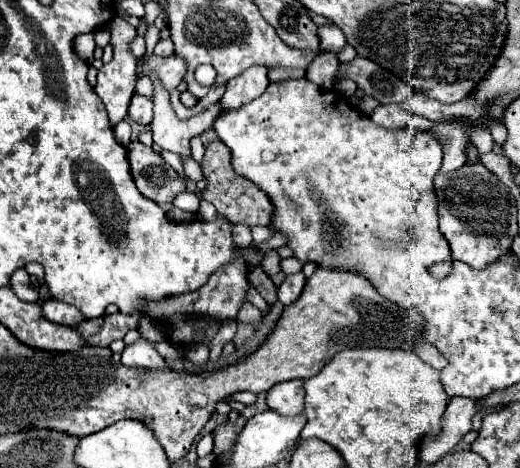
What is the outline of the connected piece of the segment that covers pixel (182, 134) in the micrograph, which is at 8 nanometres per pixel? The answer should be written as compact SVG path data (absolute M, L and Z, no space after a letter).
M149 75L149 79L153 81L153 121L151 121L153 141L165 151L177 153L181 159L187 159L191 155L189 139L201 135L207 127L213 125L221 109L219 101L209 109L205 109L203 113L183 121L175 115L169 101L169 93L163 91L163 87L159 87L159 79L155 79L155 75Z

